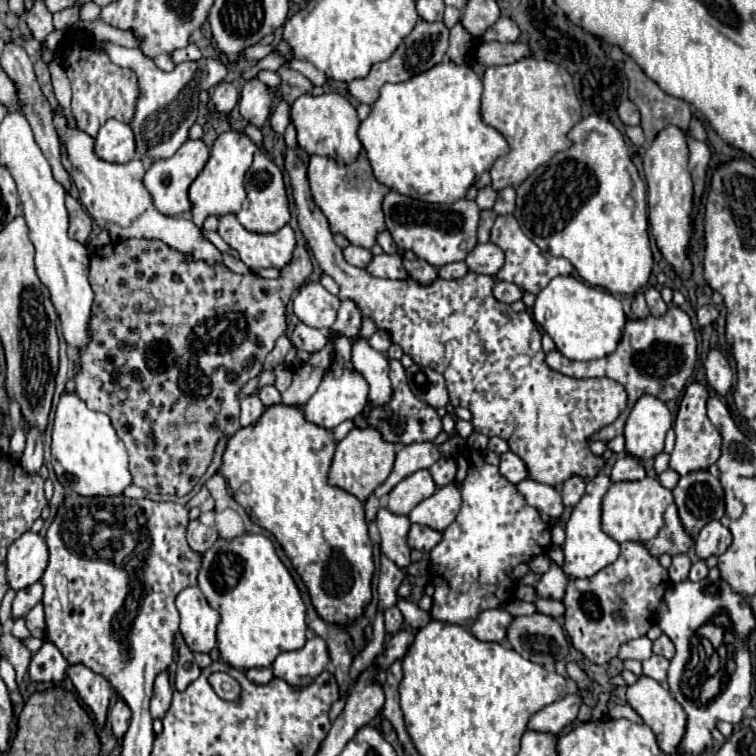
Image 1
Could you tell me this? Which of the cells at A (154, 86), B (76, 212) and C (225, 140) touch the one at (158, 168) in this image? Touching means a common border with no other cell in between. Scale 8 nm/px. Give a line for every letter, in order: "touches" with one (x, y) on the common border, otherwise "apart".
A: touches (170, 155)
B: apart
C: touches (195, 178)

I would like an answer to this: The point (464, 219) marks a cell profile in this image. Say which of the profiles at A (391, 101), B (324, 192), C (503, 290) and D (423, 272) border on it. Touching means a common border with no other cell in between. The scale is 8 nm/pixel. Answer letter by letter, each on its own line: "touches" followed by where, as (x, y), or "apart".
A: touches (425, 200)
B: touches (383, 210)
C: apart
D: touches (427, 263)

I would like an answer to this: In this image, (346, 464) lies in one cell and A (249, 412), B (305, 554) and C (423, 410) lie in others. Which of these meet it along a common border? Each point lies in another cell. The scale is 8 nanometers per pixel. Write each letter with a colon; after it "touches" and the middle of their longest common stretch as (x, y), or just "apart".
A: apart
B: touches (336, 485)
C: touches (382, 435)

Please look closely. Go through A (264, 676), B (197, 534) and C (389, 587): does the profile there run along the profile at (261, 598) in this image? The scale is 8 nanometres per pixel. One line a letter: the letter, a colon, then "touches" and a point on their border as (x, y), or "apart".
A: touches (258, 667)
B: touches (210, 545)
C: apart

